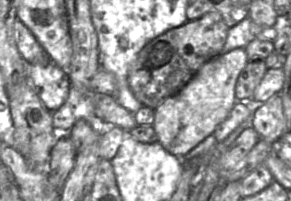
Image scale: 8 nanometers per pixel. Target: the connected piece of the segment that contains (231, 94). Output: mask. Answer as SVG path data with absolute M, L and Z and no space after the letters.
M244 48L221 53L201 66L194 77L175 95L163 100L155 109L153 128L158 142L171 154L183 157L213 134L231 112L237 99L235 86L248 62Z

